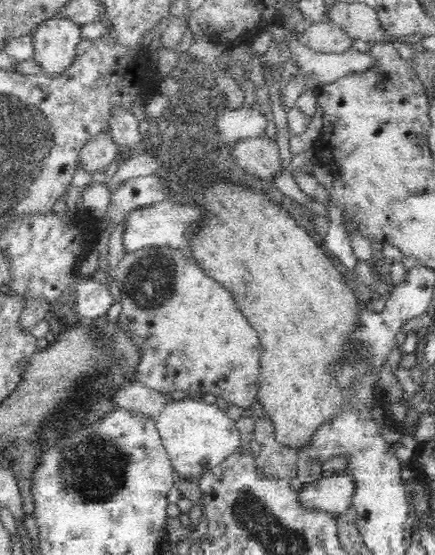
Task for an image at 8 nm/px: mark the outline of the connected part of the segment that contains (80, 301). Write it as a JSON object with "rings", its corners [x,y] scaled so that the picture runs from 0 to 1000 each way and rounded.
{"rings":[[[211,501],[186,506],[175,517],[170,560],[184,573],[225,573],[244,568],[262,542],[253,521]]]}

